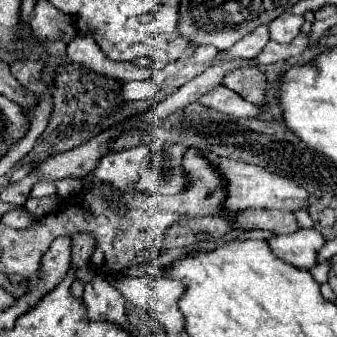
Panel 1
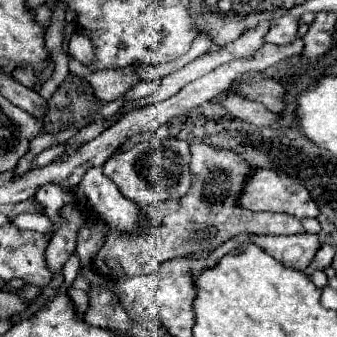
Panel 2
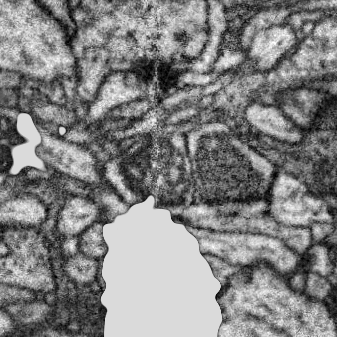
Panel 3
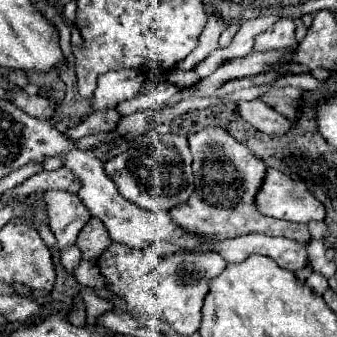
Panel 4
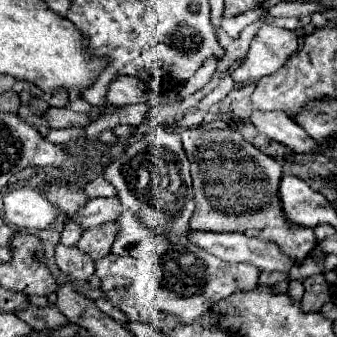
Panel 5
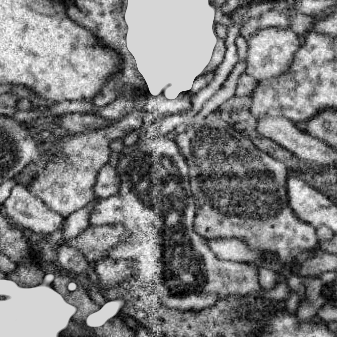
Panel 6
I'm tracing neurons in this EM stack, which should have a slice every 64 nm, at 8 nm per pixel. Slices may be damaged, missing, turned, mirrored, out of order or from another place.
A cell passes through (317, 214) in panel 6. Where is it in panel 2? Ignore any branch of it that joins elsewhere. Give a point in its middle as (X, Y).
(266, 191)

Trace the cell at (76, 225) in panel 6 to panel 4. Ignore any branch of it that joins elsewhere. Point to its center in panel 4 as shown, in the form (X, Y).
(70, 259)

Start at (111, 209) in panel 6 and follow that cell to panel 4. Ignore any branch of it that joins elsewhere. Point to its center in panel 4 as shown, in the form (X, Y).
(67, 214)

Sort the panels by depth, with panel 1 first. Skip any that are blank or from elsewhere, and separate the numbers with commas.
1, 2, 4, 3, 5, 6

